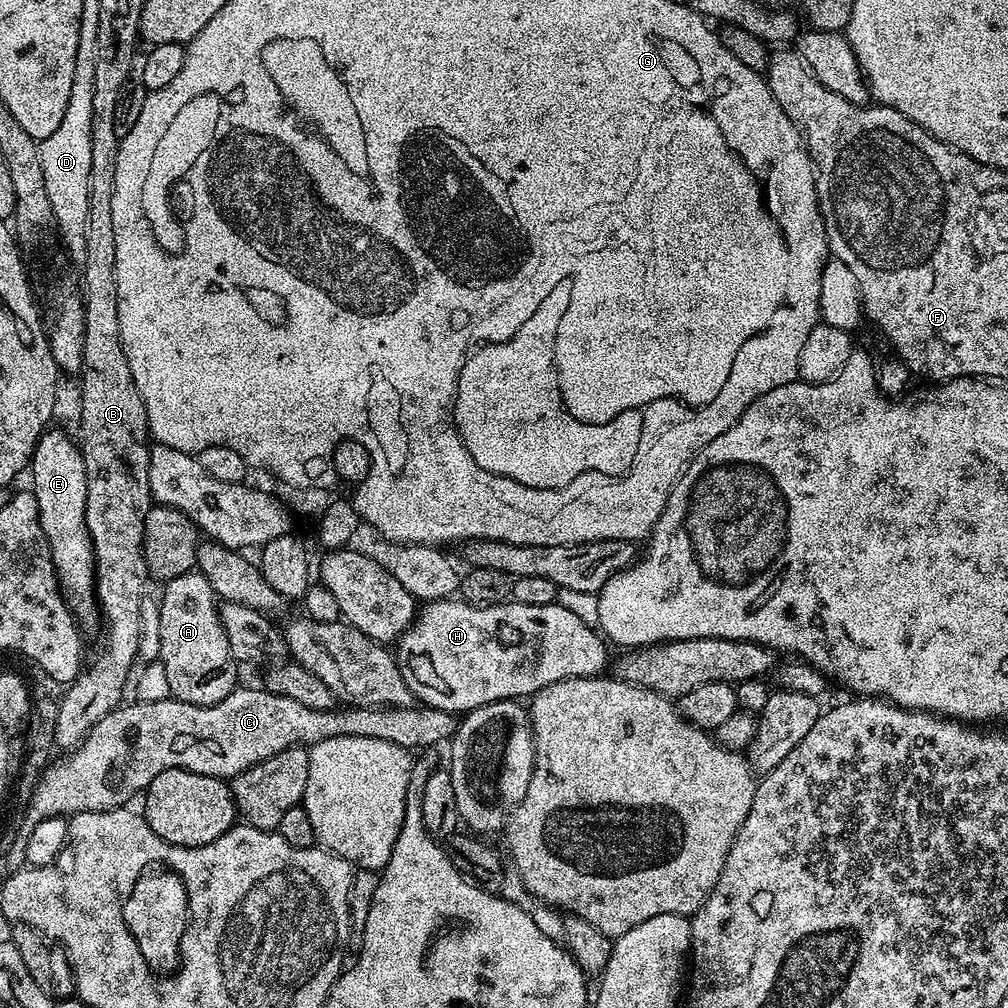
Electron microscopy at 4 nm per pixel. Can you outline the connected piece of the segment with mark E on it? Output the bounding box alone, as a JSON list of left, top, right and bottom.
[30,426,101,629]

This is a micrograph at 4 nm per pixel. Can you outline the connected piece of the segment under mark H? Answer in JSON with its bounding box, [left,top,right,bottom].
[394,598,610,714]

